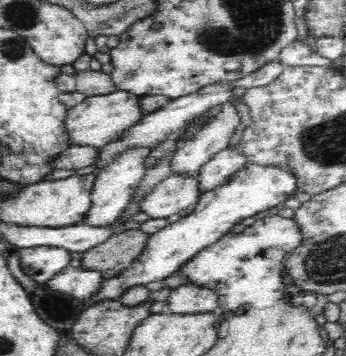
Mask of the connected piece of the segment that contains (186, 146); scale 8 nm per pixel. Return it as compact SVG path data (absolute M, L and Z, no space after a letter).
M231 103L211 116L191 137L184 139L171 160L172 171L199 174L202 165L217 152L224 150L236 130L242 126L240 112Z

